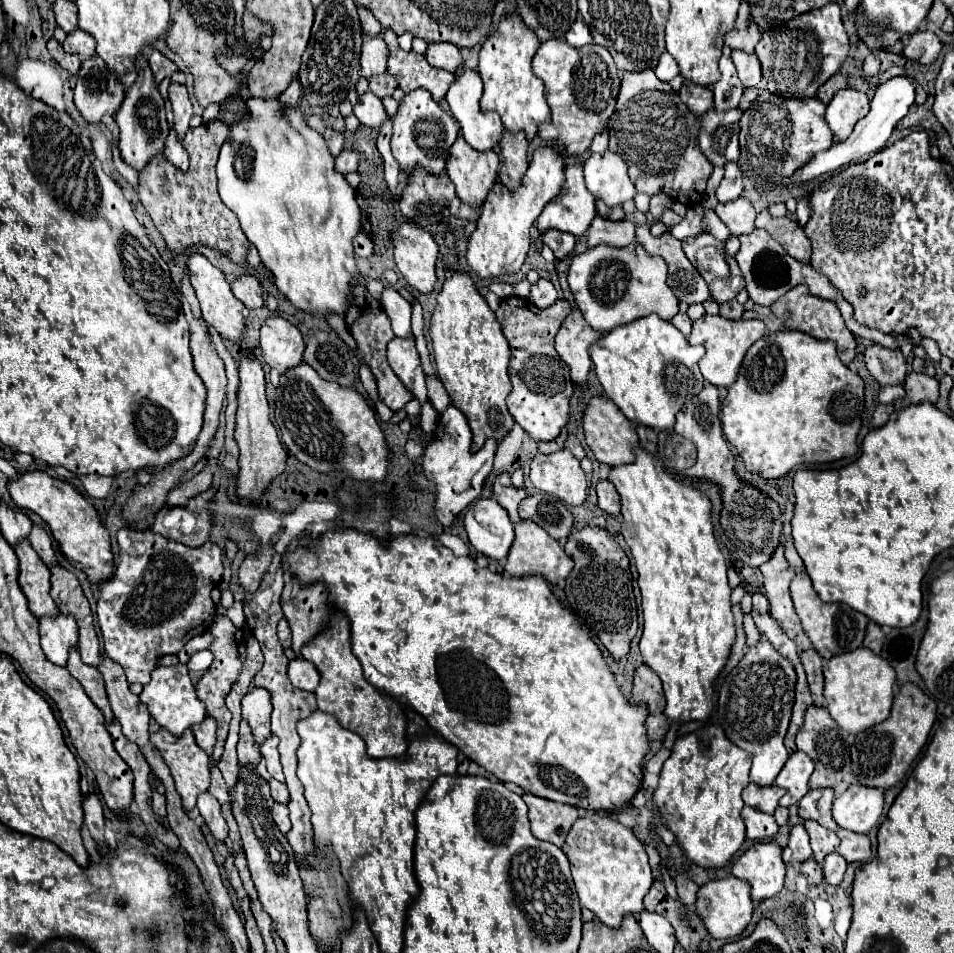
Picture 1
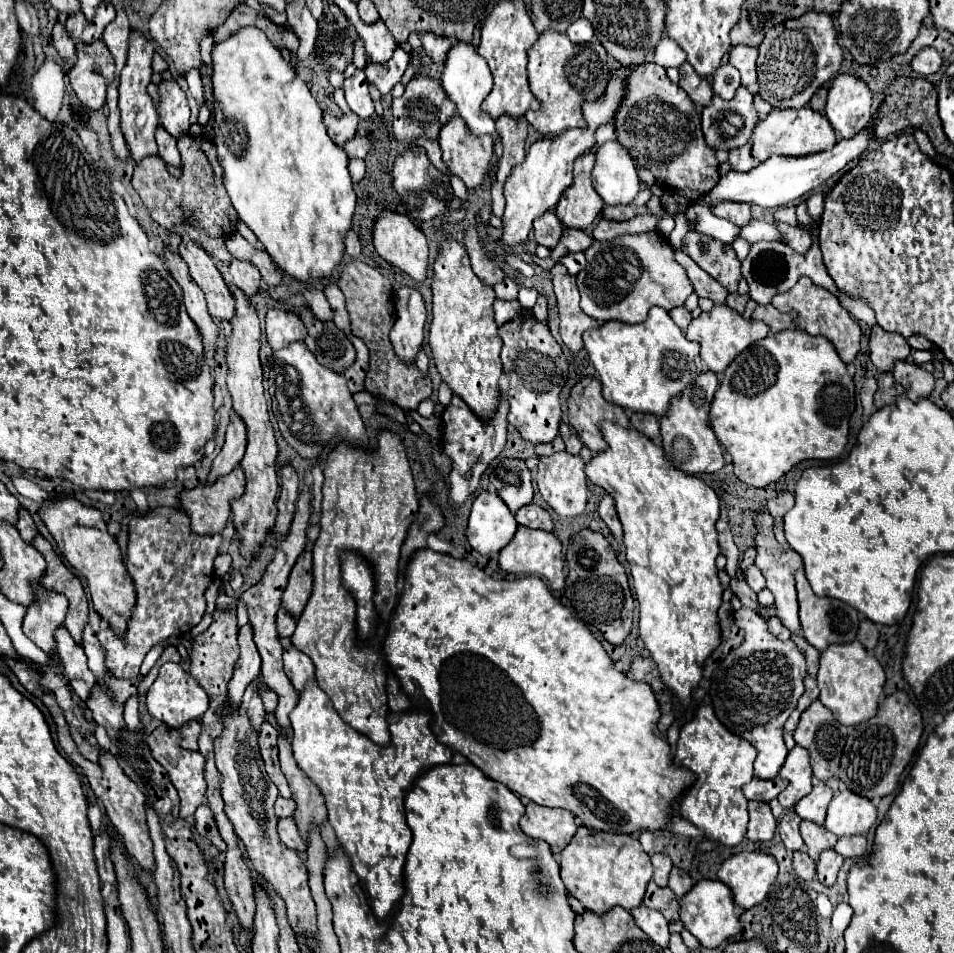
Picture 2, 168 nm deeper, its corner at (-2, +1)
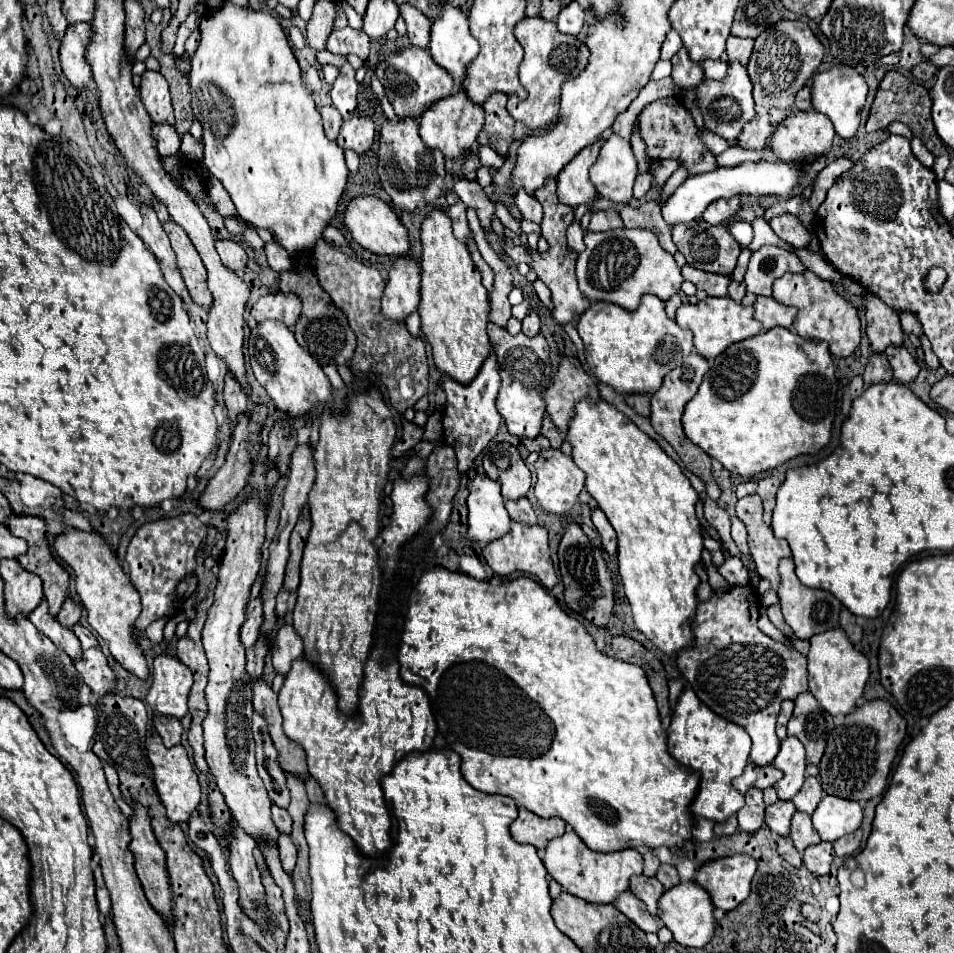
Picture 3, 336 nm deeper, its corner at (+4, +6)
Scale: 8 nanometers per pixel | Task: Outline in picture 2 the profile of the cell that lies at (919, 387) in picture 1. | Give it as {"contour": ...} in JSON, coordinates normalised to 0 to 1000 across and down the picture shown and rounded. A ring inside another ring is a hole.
{"contour":[[[939,379],[939,381],[941,383],[937,383],[935,391],[937,398],[948,406],[950,417],[956,421],[973,417],[975,410],[979,408],[979,393],[952,379]]]}

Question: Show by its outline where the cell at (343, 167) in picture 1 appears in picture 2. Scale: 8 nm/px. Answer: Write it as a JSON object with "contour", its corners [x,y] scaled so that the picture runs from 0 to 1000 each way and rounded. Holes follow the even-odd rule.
{"contour":[[[373,142],[371,146],[367,146],[367,148],[361,152],[361,158],[365,161],[367,167],[369,167],[369,165],[382,167],[382,165],[386,163],[386,158],[388,158],[388,146]]]}

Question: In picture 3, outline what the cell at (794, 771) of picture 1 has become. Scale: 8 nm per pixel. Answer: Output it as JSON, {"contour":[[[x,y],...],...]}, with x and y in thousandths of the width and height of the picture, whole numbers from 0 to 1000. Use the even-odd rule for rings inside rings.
{"contour":[[[832,772],[820,776],[818,789],[809,802],[822,810],[822,816],[811,823],[811,829],[818,839],[828,839],[845,818],[845,791],[841,779]]]}

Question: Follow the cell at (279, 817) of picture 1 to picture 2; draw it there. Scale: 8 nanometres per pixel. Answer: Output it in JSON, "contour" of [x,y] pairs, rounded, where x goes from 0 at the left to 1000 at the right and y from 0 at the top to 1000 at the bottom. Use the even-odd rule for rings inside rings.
{"contour":[[[294,859],[291,861],[291,874],[294,874],[294,880],[300,885],[300,889],[306,889],[310,893],[321,891],[321,882],[314,878],[312,868],[306,859]]]}

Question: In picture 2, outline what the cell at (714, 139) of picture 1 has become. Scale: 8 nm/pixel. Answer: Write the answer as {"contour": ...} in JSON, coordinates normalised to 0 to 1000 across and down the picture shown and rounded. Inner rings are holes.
{"contour":[[[776,89],[765,106],[748,100],[736,116],[736,140],[746,156],[769,156],[780,152],[795,131],[790,100]]]}

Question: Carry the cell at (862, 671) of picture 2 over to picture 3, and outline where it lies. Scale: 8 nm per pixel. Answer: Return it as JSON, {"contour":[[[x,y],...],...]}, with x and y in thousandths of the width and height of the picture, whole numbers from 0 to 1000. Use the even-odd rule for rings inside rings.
{"contour":[[[876,659],[849,669],[847,705],[849,726],[853,728],[857,739],[872,751],[885,751],[897,743],[897,735],[906,728],[906,720],[912,709],[912,697],[910,690],[891,676],[887,663],[883,659]]]}

